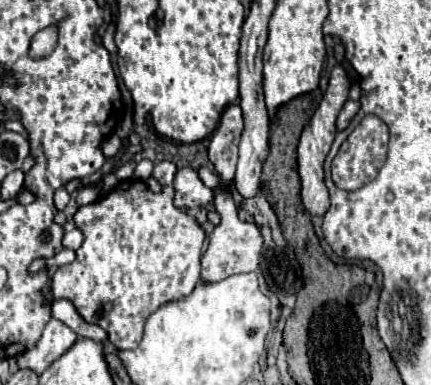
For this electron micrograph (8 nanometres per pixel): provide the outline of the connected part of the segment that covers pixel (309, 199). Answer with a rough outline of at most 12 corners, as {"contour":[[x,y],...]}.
{"contour":[[334,66],[324,98],[298,142],[302,204],[330,208],[324,158],[336,116],[348,100],[348,78]]}

